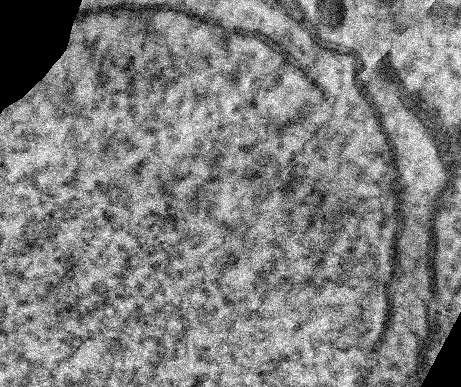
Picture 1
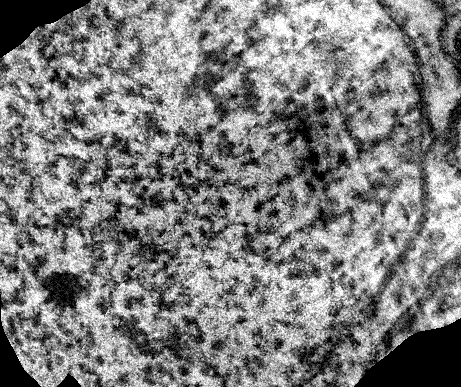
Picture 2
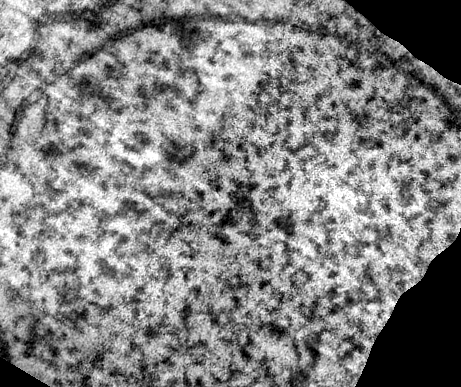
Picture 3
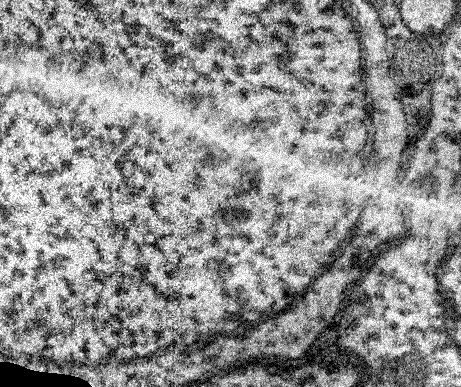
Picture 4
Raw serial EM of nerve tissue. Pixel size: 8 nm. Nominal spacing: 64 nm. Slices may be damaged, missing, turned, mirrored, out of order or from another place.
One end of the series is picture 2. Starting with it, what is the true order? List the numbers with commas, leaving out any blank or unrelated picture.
2, 4, 1, 3

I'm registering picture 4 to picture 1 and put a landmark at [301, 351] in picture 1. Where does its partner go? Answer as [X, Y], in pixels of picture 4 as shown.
[78, 291]

